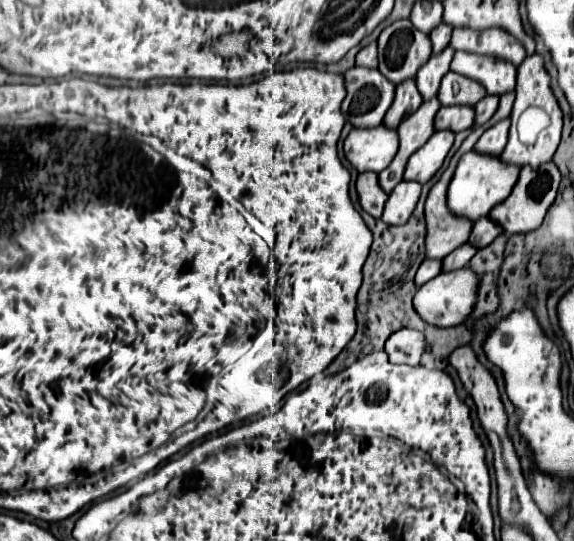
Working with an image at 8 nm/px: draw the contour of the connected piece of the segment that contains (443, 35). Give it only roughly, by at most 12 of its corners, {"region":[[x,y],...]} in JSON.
{"region":[[446,23],[430,33],[434,53],[440,53],[450,43],[452,27]]}

